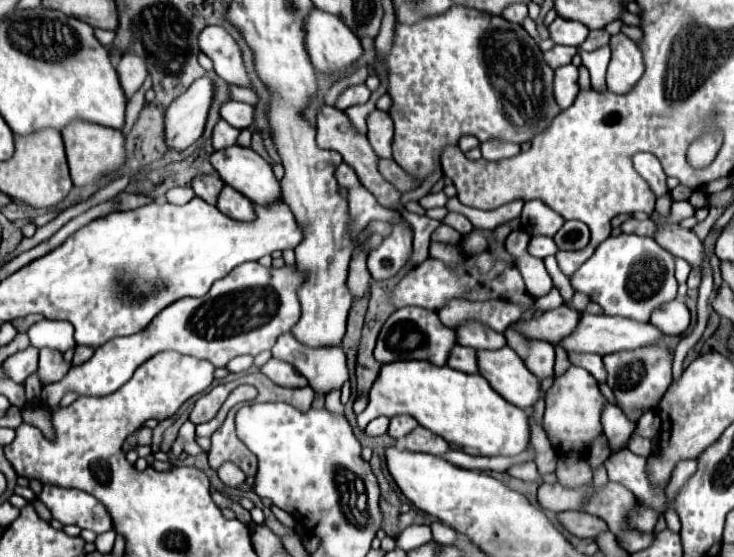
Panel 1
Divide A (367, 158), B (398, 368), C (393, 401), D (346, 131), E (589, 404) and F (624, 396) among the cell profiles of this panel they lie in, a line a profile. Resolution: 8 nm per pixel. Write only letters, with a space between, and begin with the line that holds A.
A D
B C
E
F

